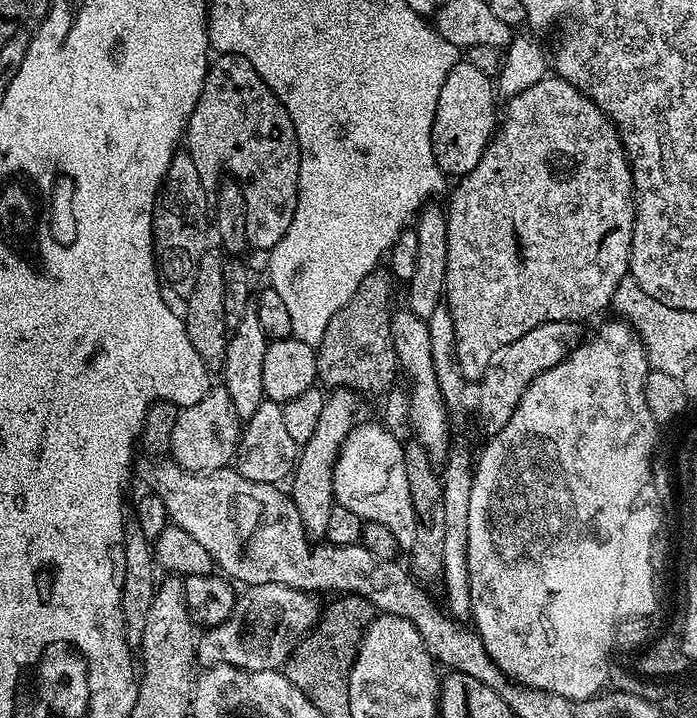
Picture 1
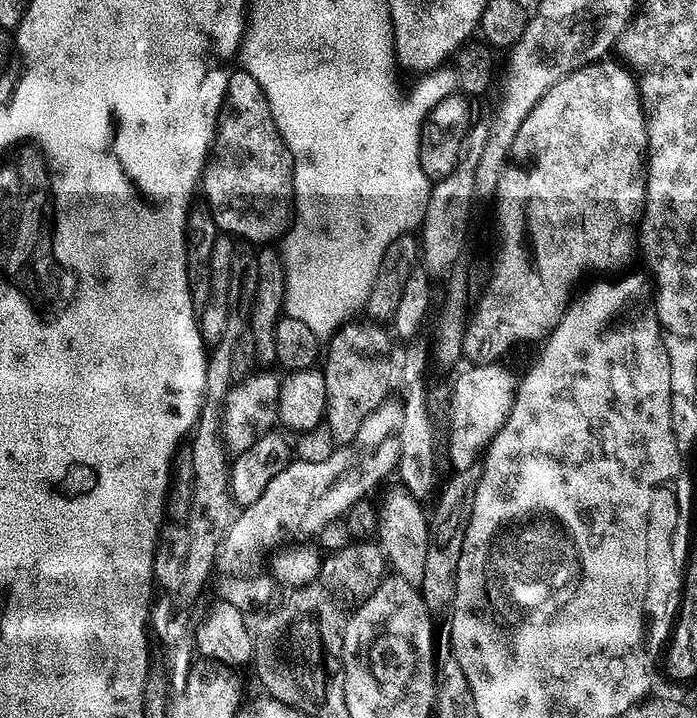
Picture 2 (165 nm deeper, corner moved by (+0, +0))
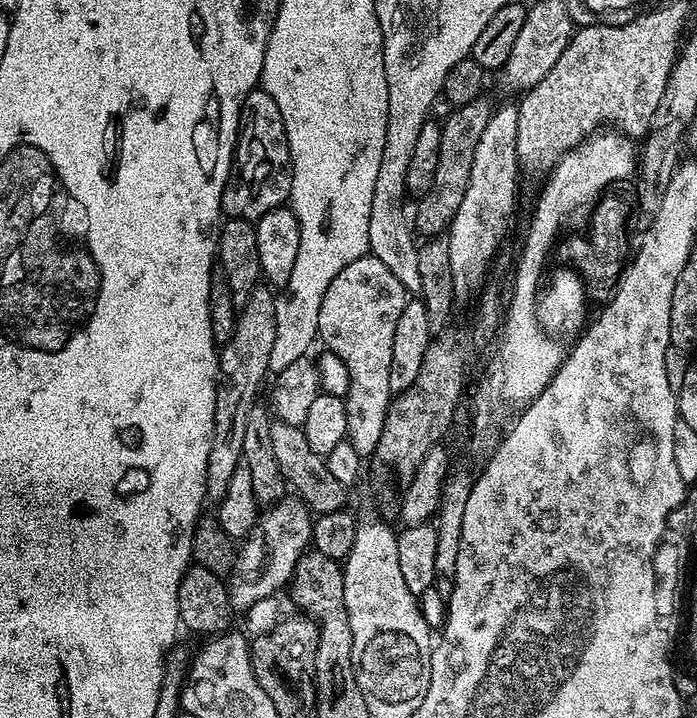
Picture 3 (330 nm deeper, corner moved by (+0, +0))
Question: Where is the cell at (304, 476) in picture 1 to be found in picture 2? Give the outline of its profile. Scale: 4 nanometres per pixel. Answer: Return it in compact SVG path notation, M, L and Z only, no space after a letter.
M356 320L353 324L344 322L332 333L322 356L322 371L326 378L326 410L324 423L330 426L337 445L348 444L362 430L362 424L368 416L379 413L380 403L390 396L390 385L394 379L394 358L392 362L392 344L388 341L390 332L387 327L379 328L376 324L363 324Z

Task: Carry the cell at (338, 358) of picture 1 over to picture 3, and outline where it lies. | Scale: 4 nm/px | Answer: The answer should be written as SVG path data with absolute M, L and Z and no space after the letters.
M484 98L468 102L460 107L453 107L449 116L440 124L440 141L438 142L438 167L434 170L434 182L417 200L414 227L421 237L436 238L447 233L452 225L458 206L462 206L462 197L466 186L470 186L470 169L474 162L474 149L478 146L478 137L486 130L494 108Z

